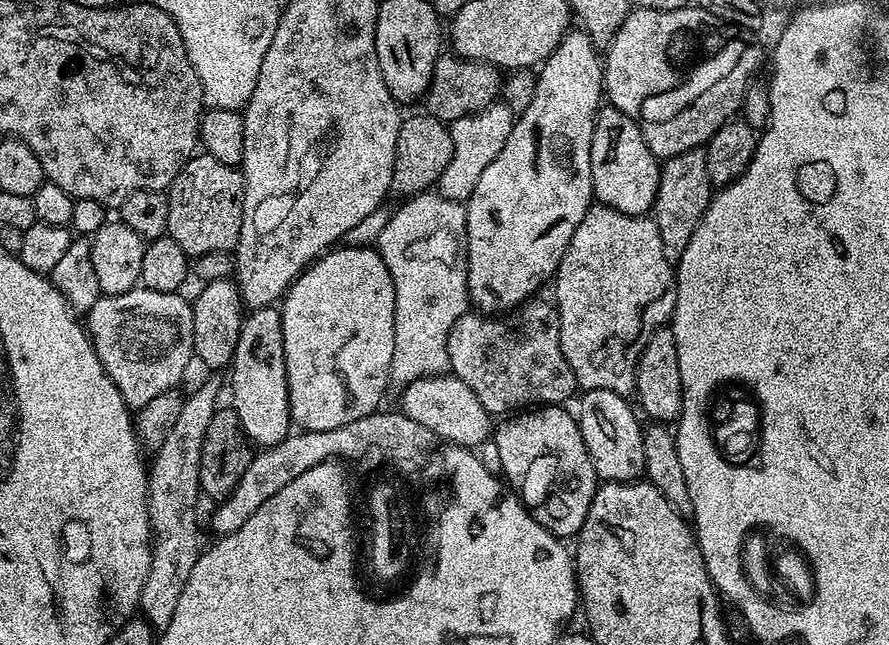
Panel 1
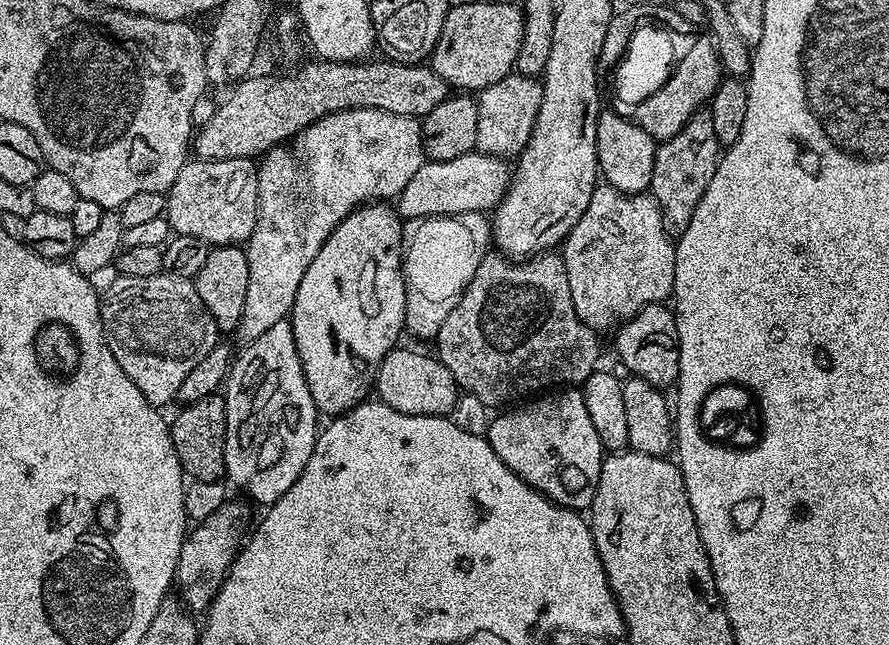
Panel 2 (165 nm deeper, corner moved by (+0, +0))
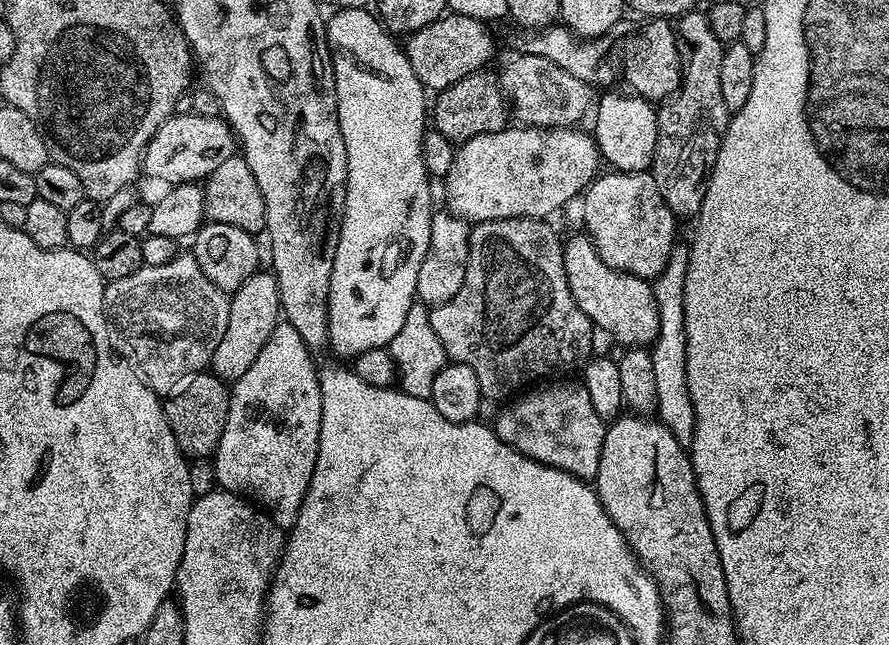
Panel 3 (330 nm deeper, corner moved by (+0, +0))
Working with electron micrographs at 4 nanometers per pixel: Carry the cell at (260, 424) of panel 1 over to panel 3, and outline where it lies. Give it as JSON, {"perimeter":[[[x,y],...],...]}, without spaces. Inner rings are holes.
{"perimeter":[[[286,322],[277,324],[270,338],[266,338],[266,346],[262,346],[258,358],[254,358],[250,370],[231,385],[230,410],[220,445],[214,453],[215,483],[223,491],[235,492],[267,510],[272,521],[285,530],[291,529],[298,518],[318,454],[322,398],[318,368],[312,365],[312,359],[313,353],[306,342],[302,342],[302,334]]]}

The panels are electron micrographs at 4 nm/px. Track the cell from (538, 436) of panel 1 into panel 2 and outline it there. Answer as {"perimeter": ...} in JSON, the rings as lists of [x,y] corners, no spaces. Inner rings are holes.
{"perimeter":[[[568,386],[524,403],[489,419],[486,439],[494,454],[547,500],[573,510],[591,509],[606,450],[598,438],[598,430],[594,430],[594,422],[590,422],[583,391]]]}

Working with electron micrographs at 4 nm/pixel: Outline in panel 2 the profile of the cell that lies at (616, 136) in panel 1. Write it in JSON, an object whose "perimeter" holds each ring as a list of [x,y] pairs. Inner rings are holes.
{"perimeter":[[[601,111],[596,123],[596,162],[599,175],[603,183],[617,188],[620,192],[647,193],[652,187],[657,141],[648,128],[640,128],[635,119],[628,117],[627,120],[626,117],[619,116],[624,114],[616,112]]]}

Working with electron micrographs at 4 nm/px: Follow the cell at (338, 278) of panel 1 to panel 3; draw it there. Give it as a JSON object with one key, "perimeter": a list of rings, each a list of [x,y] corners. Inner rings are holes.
{"perimeter":[[[342,8],[333,11],[333,16],[330,15],[326,20],[326,35],[328,38],[328,50],[332,58],[332,73],[336,75],[336,117],[340,123],[340,133],[344,139],[344,145],[346,146],[346,162],[348,163],[348,181],[346,182],[346,198],[344,199],[344,217],[340,220],[340,237],[338,238],[338,246],[336,247],[336,253],[334,254],[334,270],[330,270],[330,294],[328,295],[328,343],[331,351],[336,351],[340,356],[348,356],[348,358],[355,358],[362,354],[366,350],[374,350],[375,348],[389,347],[391,339],[394,338],[395,334],[402,327],[402,322],[406,319],[407,311],[410,310],[412,304],[417,299],[416,295],[416,283],[418,282],[418,270],[422,266],[422,262],[426,258],[428,253],[428,247],[430,246],[430,222],[432,221],[432,213],[434,211],[434,205],[432,205],[432,188],[430,183],[430,177],[428,175],[428,167],[424,164],[424,134],[426,131],[426,117],[430,112],[429,101],[424,101],[424,95],[426,95],[426,89],[424,83],[421,82],[418,77],[414,74],[414,70],[410,66],[408,61],[408,55],[404,53],[403,47],[398,43],[395,44],[393,33],[389,32],[384,27],[383,23],[375,15],[371,16],[371,11],[368,8]]]}

